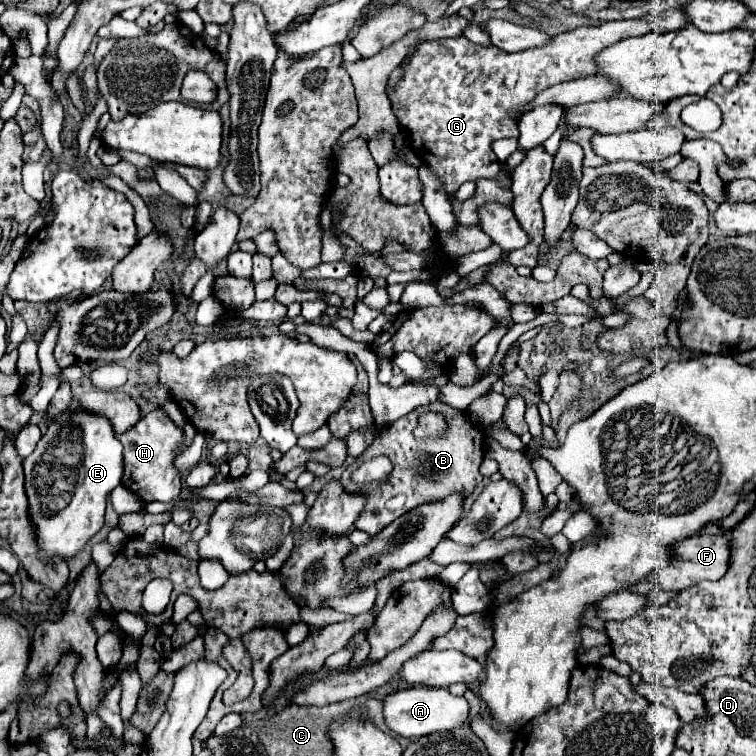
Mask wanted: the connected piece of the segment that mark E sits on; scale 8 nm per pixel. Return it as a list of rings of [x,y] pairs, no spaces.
[[[68,409],[54,419],[22,467],[42,563],[72,559],[104,527],[108,493],[122,479],[122,443],[104,417]]]

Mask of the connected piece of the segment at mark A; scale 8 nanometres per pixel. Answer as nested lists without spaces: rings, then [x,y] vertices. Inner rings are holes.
[[[410,687],[390,693],[384,699],[384,719],[390,731],[400,737],[422,737],[436,731],[448,731],[458,727],[468,717],[468,701],[464,697],[452,695],[448,689],[430,687]]]

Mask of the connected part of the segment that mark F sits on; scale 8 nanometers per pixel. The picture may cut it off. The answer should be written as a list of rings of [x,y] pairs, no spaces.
[[[694,535],[690,539],[682,539],[674,543],[674,559],[670,561],[670,567],[652,571],[644,581],[652,583],[662,591],[682,591],[682,587],[696,585],[702,579],[708,581],[718,581],[726,571],[728,571],[728,561],[730,561],[730,545],[728,545],[726,535]]]

